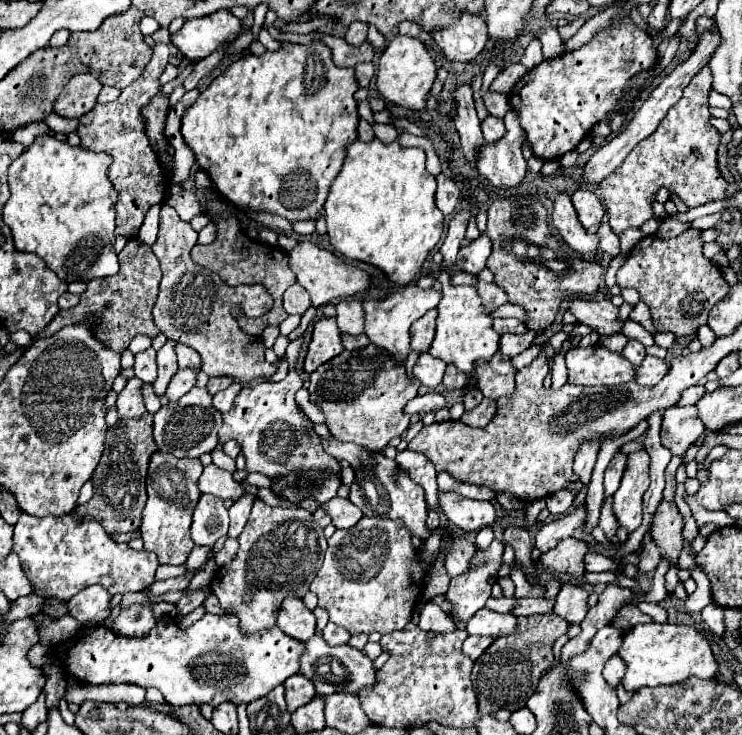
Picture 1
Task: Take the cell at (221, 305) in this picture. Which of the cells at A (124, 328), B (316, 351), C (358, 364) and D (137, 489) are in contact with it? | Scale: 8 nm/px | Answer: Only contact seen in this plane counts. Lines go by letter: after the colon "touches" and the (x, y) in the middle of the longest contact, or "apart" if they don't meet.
A: touches (158, 288)
B: apart
C: apart
D: apart

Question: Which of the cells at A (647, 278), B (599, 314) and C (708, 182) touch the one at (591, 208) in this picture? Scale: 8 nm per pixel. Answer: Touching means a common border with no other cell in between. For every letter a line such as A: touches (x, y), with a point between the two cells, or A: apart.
A: apart
B: apart
C: touches (602, 200)

